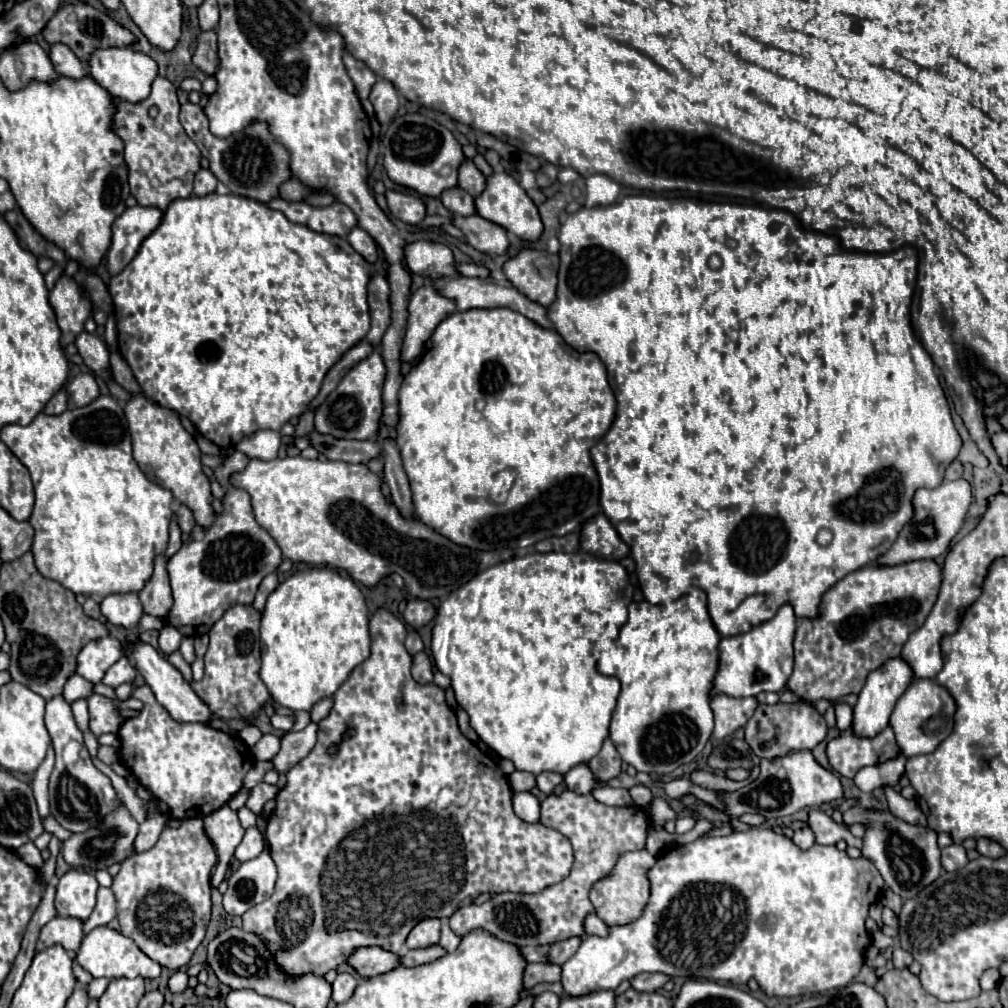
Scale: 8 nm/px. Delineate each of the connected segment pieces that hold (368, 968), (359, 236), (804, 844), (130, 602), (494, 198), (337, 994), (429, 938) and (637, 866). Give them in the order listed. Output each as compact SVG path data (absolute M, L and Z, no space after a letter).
M358 948L358 952L354 952L354 956L350 956L348 964L354 966L354 970L360 976L378 976L384 972L390 972L394 968L400 966L400 956L396 956L394 952L388 952L384 948Z
M356 226L354 232L350 232L348 240L350 240L352 248L354 248L358 254L362 254L362 258L364 258L366 262L374 264L374 262L378 260L378 248L376 248L376 242L370 238L368 232L364 232L362 228Z
M804 828L804 830L796 830L794 832L794 838L792 842L800 848L800 850L808 850L814 846L814 834L810 828Z
M136 592L110 594L100 602L100 608L110 624L122 626L122 628L132 628L132 630L138 626L138 620L144 614Z
M506 172L488 176L486 190L476 198L476 210L482 218L502 226L508 232L514 232L520 240L526 240L526 242L536 242L544 232L544 224L542 224L536 204L530 200L530 196L524 192L524 188Z
M338 974L338 978L332 984L332 1000L336 1004L346 1002L354 994L354 988L356 988L356 978L352 974Z
M424 918L420 920L406 938L408 948L426 948L438 944L440 938L440 920L438 918Z
M648 850L622 854L614 872L606 880L600 880L598 884L594 884L594 888L590 892L590 900L596 908L598 918L602 918L608 926L622 926L622 924L630 924L630 922L638 920L650 898L650 880L648 880L646 872L654 864L656 864L656 858Z

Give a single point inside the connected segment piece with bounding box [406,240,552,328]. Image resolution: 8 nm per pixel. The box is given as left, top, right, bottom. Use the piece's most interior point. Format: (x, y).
(491, 292)

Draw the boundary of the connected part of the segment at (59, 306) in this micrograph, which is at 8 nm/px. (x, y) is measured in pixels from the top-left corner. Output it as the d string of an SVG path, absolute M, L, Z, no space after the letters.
M62 276L50 292L50 306L56 312L56 322L62 332L60 344L72 344L84 330L84 322L90 316L90 302L78 292L78 284L70 276Z

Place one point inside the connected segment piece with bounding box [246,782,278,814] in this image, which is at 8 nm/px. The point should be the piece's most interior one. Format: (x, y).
(258, 797)

